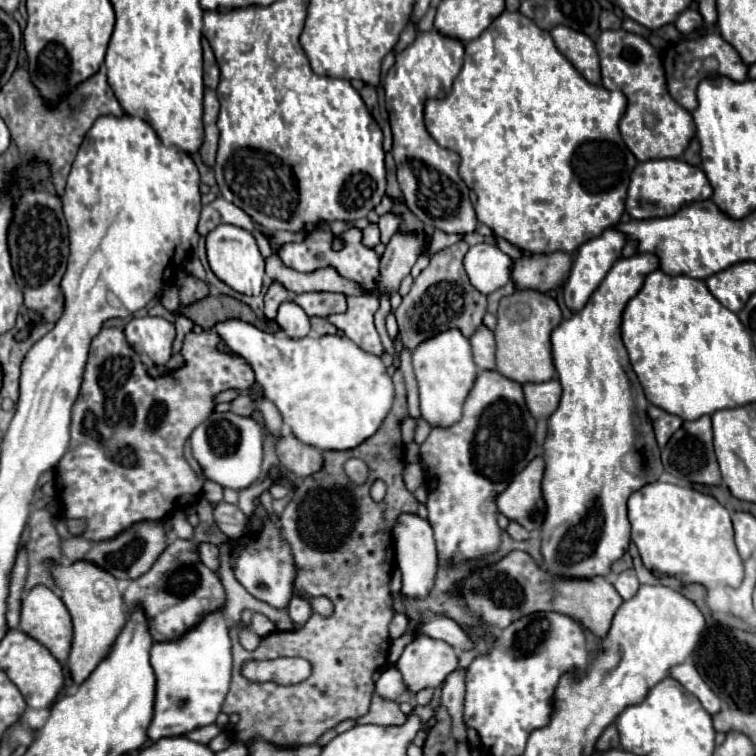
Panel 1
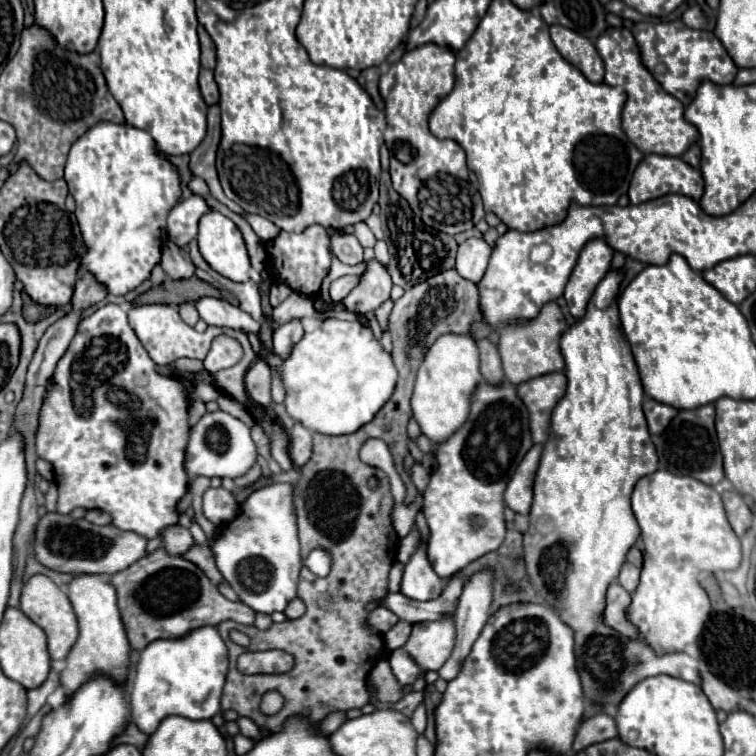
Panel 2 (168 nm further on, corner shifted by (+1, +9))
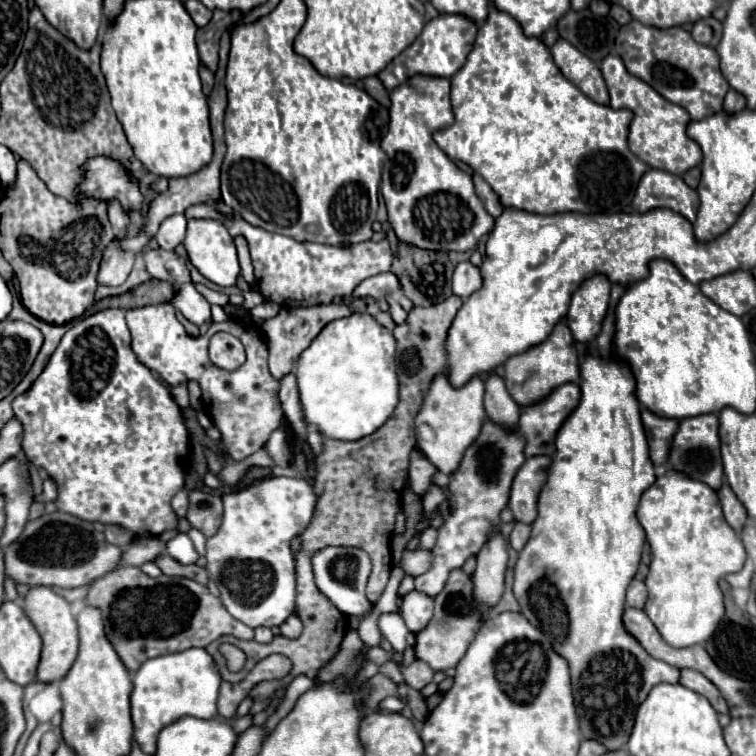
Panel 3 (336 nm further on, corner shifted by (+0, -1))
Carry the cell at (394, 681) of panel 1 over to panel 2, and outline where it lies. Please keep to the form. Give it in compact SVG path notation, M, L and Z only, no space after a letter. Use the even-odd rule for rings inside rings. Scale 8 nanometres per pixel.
M395 649L391 655L389 655L389 663L391 663L391 669L393 669L393 675L397 677L397 681L401 685L413 685L417 677L423 675L421 667L413 661L413 657L403 649Z

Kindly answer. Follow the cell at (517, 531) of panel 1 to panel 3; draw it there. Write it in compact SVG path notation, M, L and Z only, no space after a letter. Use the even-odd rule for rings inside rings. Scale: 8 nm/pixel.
M516 523L516 525L514 525L514 531L510 533L510 545L512 545L516 551L520 551L520 549L526 545L528 539L530 539L530 525L526 525L526 523Z

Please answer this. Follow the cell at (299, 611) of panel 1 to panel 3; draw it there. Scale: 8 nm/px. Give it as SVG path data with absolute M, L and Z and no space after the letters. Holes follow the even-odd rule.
M290 615L290 619L286 619L286 623L280 625L280 631L284 637L296 639L302 633L302 621L298 619L298 615Z

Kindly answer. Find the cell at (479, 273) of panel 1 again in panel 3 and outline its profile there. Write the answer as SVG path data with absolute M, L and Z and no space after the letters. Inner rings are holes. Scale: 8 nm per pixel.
M462 261L456 265L454 269L454 281L452 281L452 291L466 299L470 297L474 291L478 291L482 287L482 273L480 267L472 265L470 261Z

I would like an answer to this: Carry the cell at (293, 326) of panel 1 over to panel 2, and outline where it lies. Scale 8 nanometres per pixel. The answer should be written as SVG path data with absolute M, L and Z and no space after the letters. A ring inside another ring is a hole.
M299 319L279 325L273 333L273 351L277 353L277 357L287 359L291 355L291 349L295 347L295 343L301 341L301 337L303 337L303 325Z

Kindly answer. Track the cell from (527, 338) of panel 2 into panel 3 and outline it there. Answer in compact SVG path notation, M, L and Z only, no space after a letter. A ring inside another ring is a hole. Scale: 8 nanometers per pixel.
M558 323L552 329L552 333L546 337L546 341L526 349L524 353L512 355L504 363L504 371L506 371L504 375L506 389L518 405L532 405L544 399L552 389L560 387L562 383L570 383L570 381L576 383L580 379L580 363L570 329L564 323Z

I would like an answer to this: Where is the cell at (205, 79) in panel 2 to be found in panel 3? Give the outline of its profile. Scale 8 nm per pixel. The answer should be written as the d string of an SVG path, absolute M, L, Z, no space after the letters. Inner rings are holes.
M202 65L200 67L200 79L202 79L202 91L204 91L204 95L210 97L212 87L214 87L214 73Z

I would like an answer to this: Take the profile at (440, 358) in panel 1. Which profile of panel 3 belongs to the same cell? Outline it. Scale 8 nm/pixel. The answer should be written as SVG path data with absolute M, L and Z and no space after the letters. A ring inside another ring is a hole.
M438 373L424 399L422 407L416 415L416 437L418 449L428 457L428 461L442 473L450 475L456 471L462 453L466 447L478 437L486 413L484 413L484 381L480 375L474 375L466 385L452 387L448 381L448 373Z

